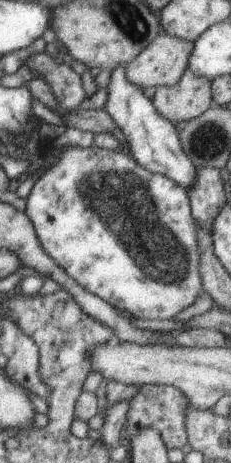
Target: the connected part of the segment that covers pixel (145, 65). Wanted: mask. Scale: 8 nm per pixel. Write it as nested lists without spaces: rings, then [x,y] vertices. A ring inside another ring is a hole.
[[[165,33],[158,36],[134,62],[126,65],[129,80],[142,88],[179,83],[193,47],[190,40]]]

